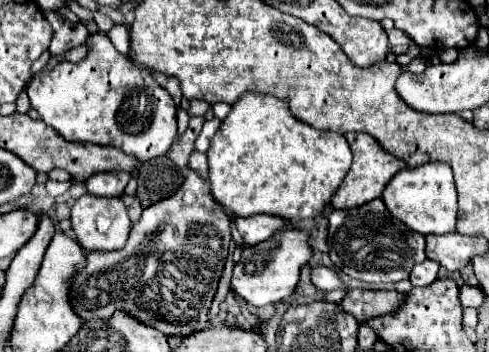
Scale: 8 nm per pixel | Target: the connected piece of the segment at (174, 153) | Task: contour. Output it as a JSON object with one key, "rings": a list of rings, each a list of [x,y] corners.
{"rings":[[[191,118],[185,134],[181,134],[175,140],[175,144],[169,148],[169,152],[165,154],[177,168],[181,168],[181,170],[187,168],[189,156],[195,150],[195,140],[197,140],[197,136],[199,136],[199,132],[203,128],[203,122],[205,122],[205,118]]]}

